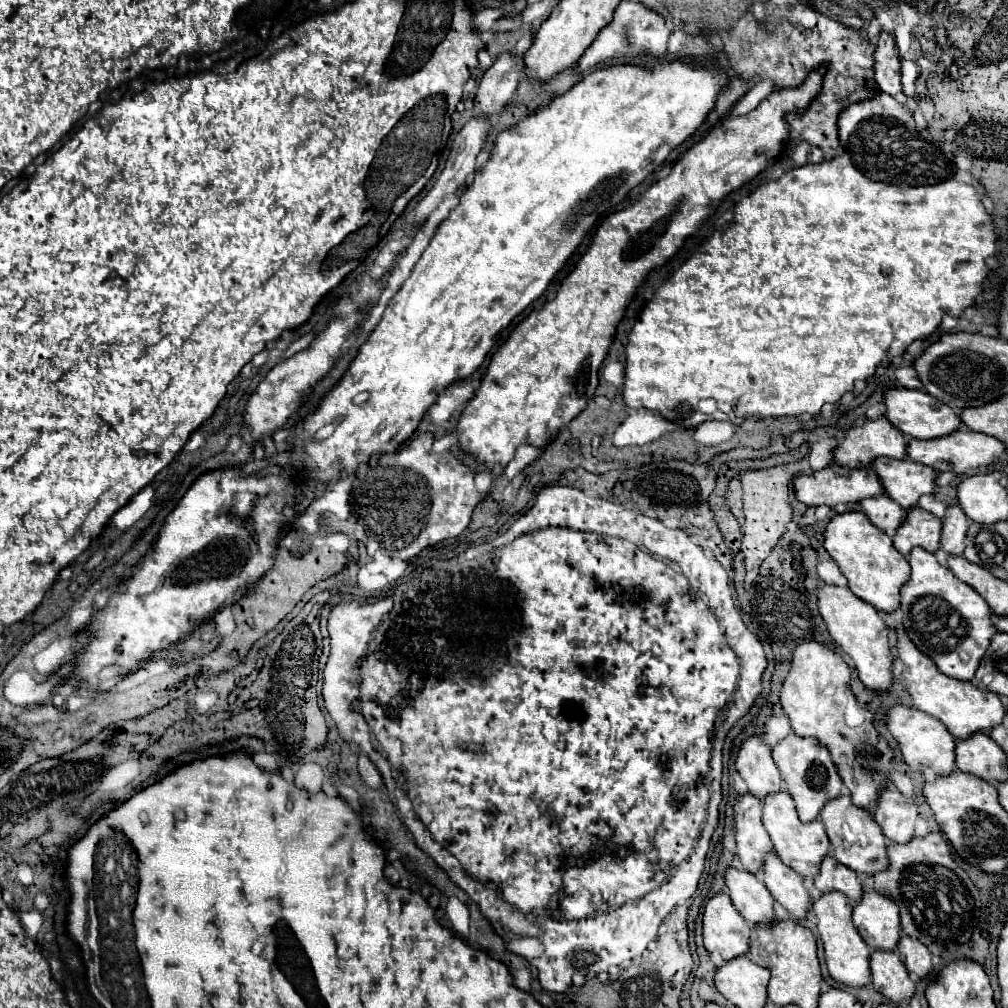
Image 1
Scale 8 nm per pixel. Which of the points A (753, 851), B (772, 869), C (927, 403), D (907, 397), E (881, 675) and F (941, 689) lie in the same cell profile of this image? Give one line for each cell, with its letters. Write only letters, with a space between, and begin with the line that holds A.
A
B
C D
E
F

